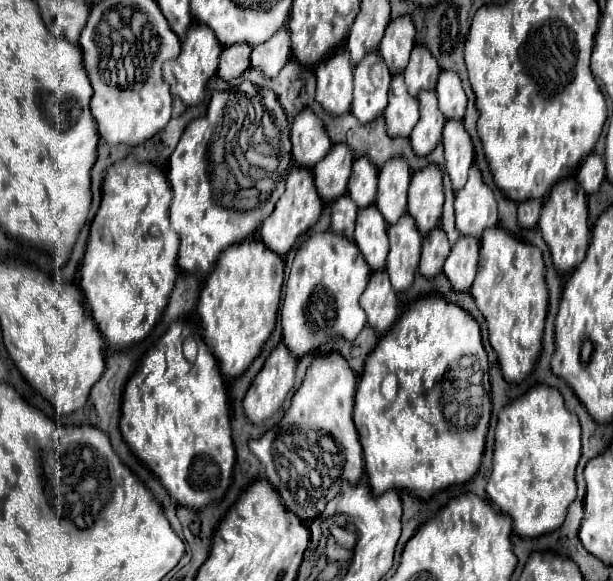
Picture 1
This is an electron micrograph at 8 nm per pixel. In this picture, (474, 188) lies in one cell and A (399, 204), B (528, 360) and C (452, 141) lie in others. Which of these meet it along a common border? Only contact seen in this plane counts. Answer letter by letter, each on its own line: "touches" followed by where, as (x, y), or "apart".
A: apart
B: touches (488, 228)
C: touches (467, 178)

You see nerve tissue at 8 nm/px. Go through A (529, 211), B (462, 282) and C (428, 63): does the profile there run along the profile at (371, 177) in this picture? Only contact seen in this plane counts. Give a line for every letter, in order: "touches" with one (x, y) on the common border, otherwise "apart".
A: apart
B: apart
C: apart

